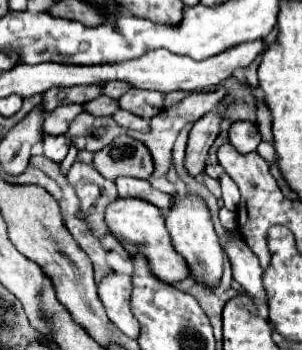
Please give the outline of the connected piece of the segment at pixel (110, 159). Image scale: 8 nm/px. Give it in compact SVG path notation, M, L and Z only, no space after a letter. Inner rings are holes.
M121 135L111 145L97 151L93 165L107 179L117 179L121 175L149 179L153 173L151 151L129 135Z

